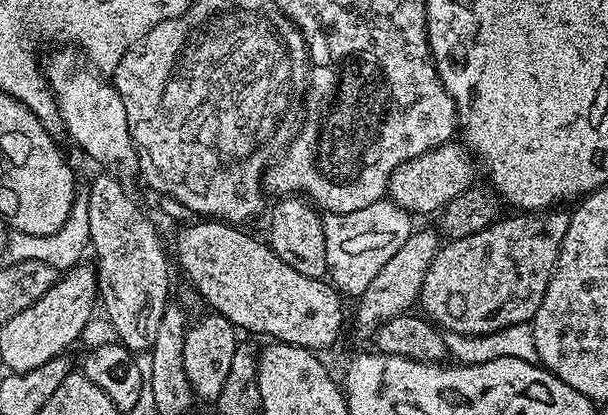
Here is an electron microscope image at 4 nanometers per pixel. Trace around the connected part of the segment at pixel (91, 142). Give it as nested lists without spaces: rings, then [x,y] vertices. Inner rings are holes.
[[[58,48],[47,62],[45,59],[44,77],[58,105],[61,125],[66,125],[71,140],[115,178],[129,180],[135,177],[138,174],[138,149],[128,132],[128,112],[124,112],[124,100],[120,100],[120,92],[113,81],[106,79],[105,82],[99,71],[88,68],[74,48]]]

